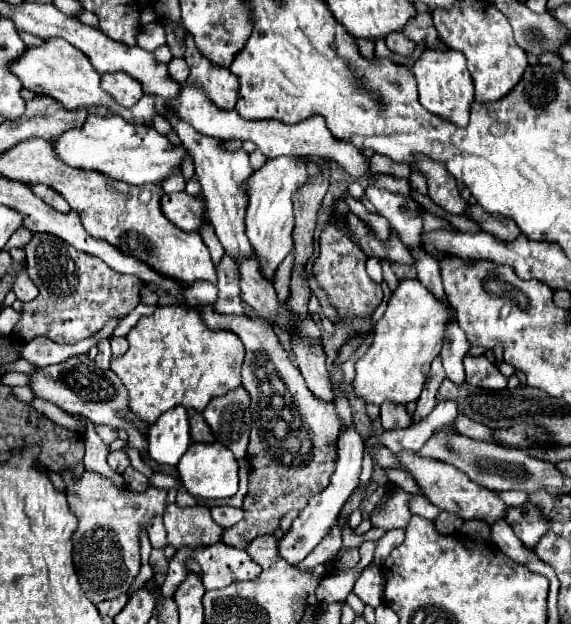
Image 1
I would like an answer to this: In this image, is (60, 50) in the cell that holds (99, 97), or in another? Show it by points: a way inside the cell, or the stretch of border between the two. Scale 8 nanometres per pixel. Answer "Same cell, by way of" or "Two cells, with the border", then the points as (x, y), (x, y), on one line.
Same cell, by way of (68, 77)

